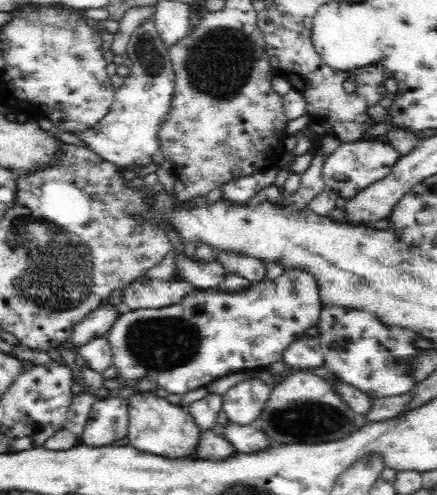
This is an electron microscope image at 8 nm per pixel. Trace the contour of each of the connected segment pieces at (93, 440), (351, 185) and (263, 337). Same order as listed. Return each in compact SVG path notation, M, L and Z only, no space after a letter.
M105 398L92 406L90 418L80 436L80 444L103 447L127 433L126 398Z
M363 139L358 142L341 143L324 159L321 171L326 189L332 190L338 198L348 201L364 188L382 180L392 172L394 163L400 158L397 150L381 139Z
M286 270L278 279L270 283L255 282L252 288L240 293L196 290L173 306L120 314L105 339L112 351L112 365L118 371L116 379L127 381L121 390L152 386L165 388L168 393L184 395L196 388L211 387L229 376L239 377L241 372L264 369L279 361L294 341L307 336L307 330L319 324L322 310L314 279L300 271Z

